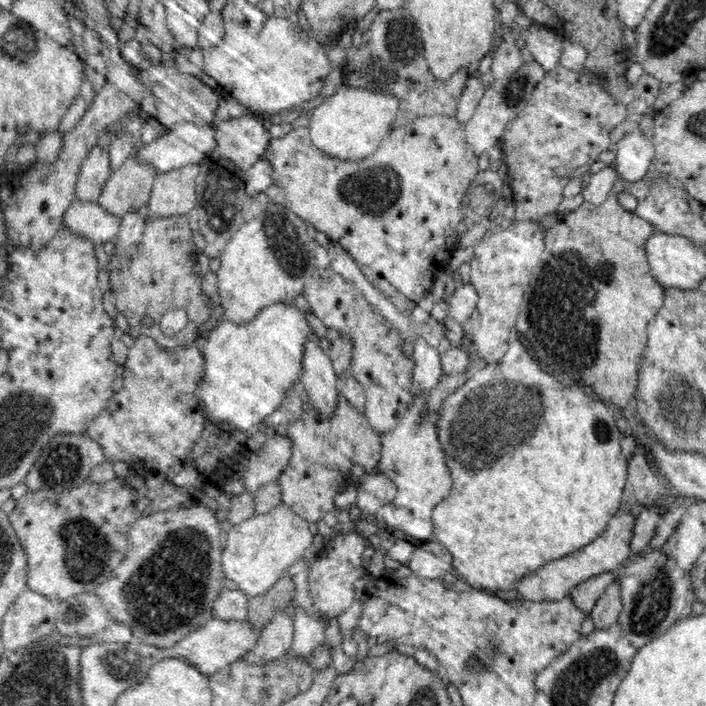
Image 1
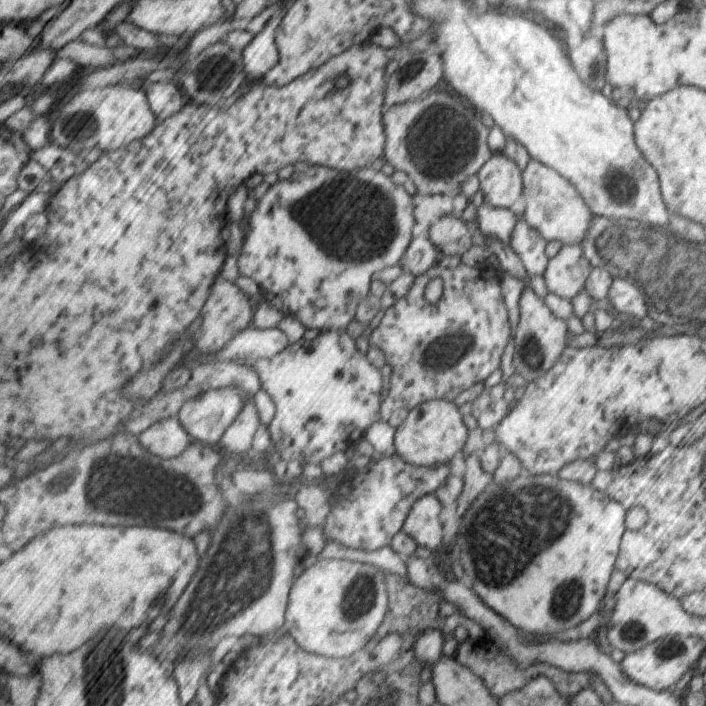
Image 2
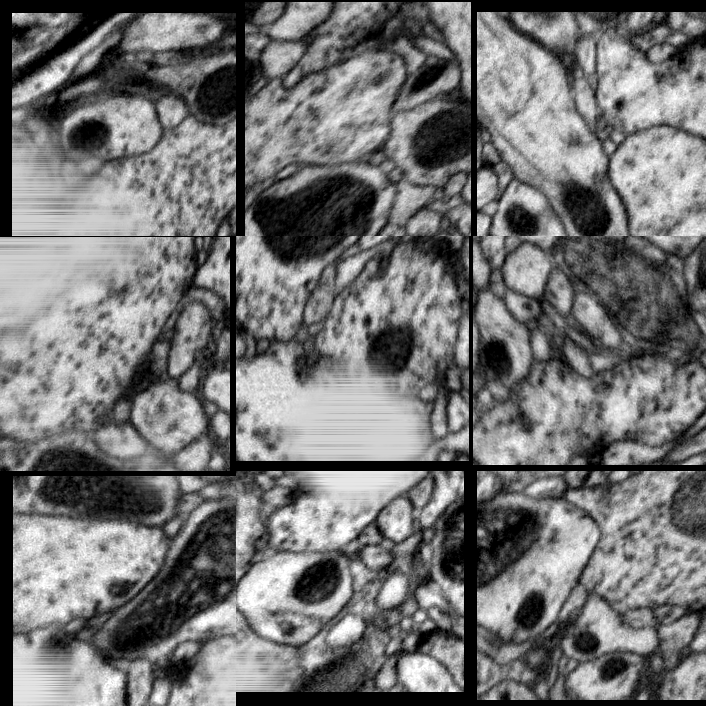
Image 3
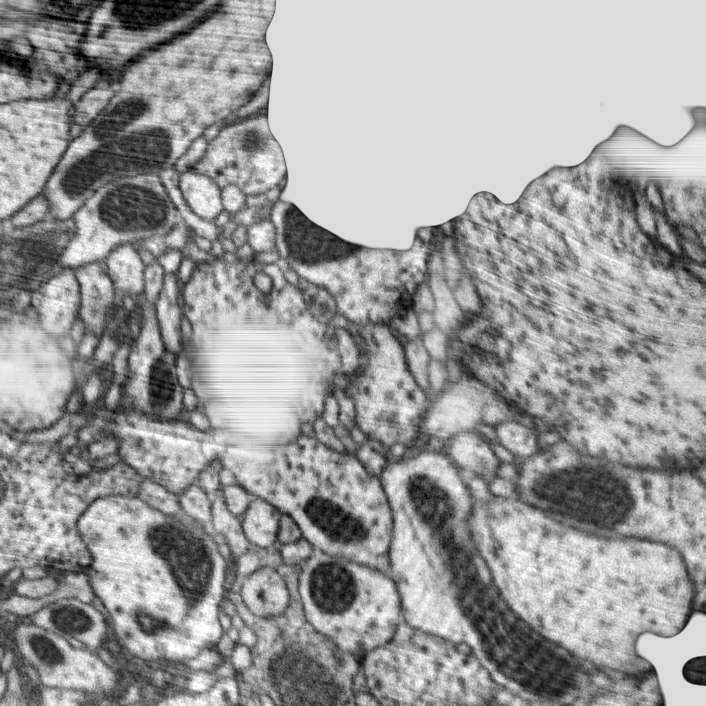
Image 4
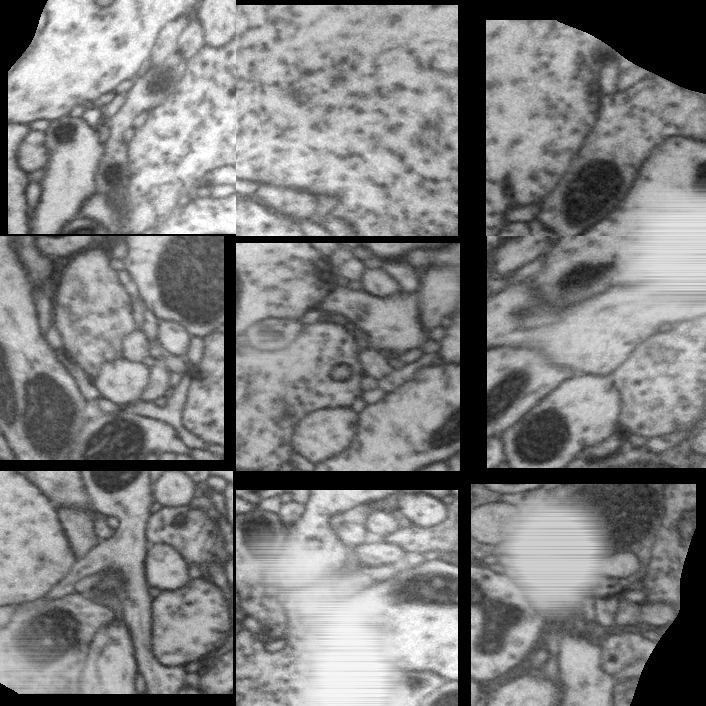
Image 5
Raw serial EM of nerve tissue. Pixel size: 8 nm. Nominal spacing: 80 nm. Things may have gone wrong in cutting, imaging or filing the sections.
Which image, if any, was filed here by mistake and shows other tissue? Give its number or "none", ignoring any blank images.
1

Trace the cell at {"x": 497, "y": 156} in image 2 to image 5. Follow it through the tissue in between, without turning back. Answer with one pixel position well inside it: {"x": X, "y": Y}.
{"x": 121, "y": 383}

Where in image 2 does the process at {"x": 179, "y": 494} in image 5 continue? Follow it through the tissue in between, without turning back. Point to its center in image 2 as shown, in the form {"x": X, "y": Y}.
{"x": 568, "y": 273}

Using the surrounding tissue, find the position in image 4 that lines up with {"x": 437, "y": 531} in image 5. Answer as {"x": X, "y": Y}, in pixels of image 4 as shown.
{"x": 242, "y": 547}

